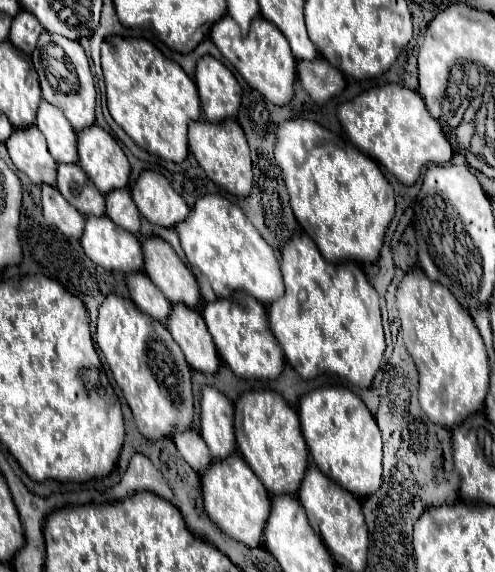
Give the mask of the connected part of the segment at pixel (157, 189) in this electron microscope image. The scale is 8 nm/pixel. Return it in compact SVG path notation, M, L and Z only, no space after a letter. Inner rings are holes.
M143 170L139 174L131 196L139 212L151 224L173 228L189 214L187 202L175 192L171 182L155 170Z

